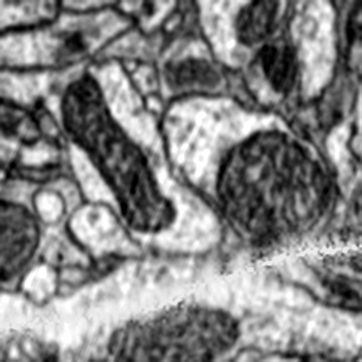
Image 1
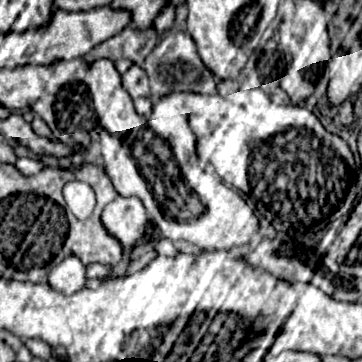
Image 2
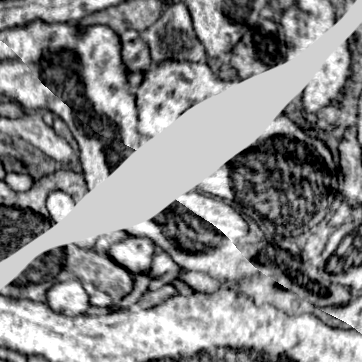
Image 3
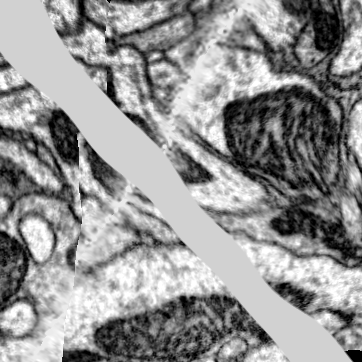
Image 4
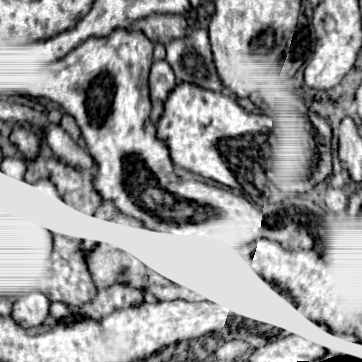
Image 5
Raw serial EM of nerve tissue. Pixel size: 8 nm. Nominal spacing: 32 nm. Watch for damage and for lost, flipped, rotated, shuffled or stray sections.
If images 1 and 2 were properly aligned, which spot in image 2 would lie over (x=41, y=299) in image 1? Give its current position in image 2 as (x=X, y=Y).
(x=71, y=292)

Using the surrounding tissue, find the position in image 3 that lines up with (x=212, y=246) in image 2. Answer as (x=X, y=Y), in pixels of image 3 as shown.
(x=224, y=276)

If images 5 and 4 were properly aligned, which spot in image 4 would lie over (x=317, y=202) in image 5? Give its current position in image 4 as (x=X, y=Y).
(x=332, y=211)

